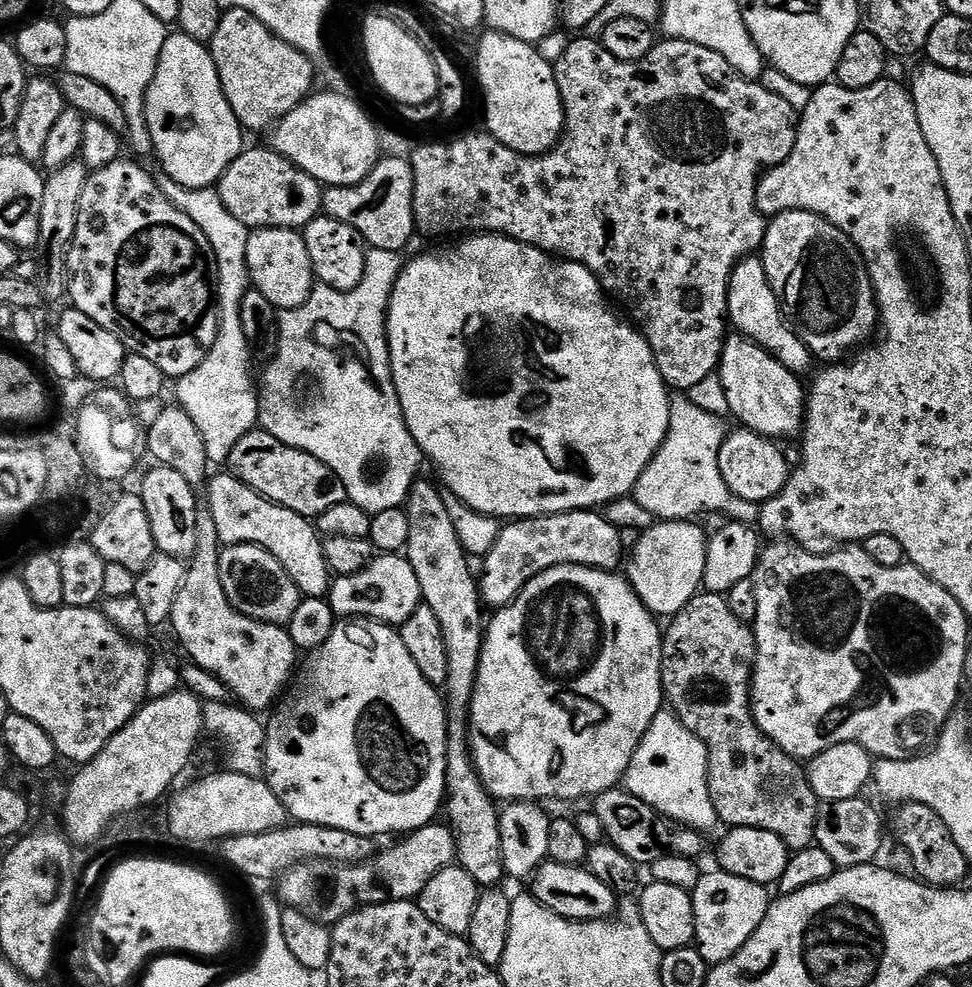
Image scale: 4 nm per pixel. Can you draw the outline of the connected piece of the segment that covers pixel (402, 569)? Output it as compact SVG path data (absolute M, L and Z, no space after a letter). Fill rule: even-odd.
M380 554L358 574L335 577L326 599L338 618L376 620L393 626L404 625L422 607L418 574L414 574L414 566L404 554Z

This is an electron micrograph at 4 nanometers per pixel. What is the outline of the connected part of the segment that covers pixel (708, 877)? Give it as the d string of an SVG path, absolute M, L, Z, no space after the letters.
M723 870L705 871L690 890L694 910L694 947L709 966L726 962L762 926L770 903L769 889Z

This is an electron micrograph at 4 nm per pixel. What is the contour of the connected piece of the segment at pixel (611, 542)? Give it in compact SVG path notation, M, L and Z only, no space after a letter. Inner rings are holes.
M591 509L559 512L558 515L525 517L503 525L494 546L484 558L484 572L478 587L481 601L501 608L515 600L533 570L560 564L617 569L622 558L621 531L607 517ZM507 524L510 524L507 526Z

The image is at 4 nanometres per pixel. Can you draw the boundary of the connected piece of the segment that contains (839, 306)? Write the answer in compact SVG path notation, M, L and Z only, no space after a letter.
M784 210L779 213L781 216L771 217L770 223L767 225L764 233L764 242L762 245L762 263L764 265L764 273L770 282L770 286L774 290L774 294L780 303L780 313L784 315L785 321L791 329L796 333L796 336L810 351L813 357L824 360L832 360L828 362L836 362L841 359L840 355L843 354L847 348L855 346L859 340L864 340L872 332L872 327L877 327L878 324L878 309L876 306L876 294L872 291L872 279L868 277L867 267L857 249L854 247L847 234L843 232L838 226L834 226L832 221L822 218L813 212L805 212L803 210Z

